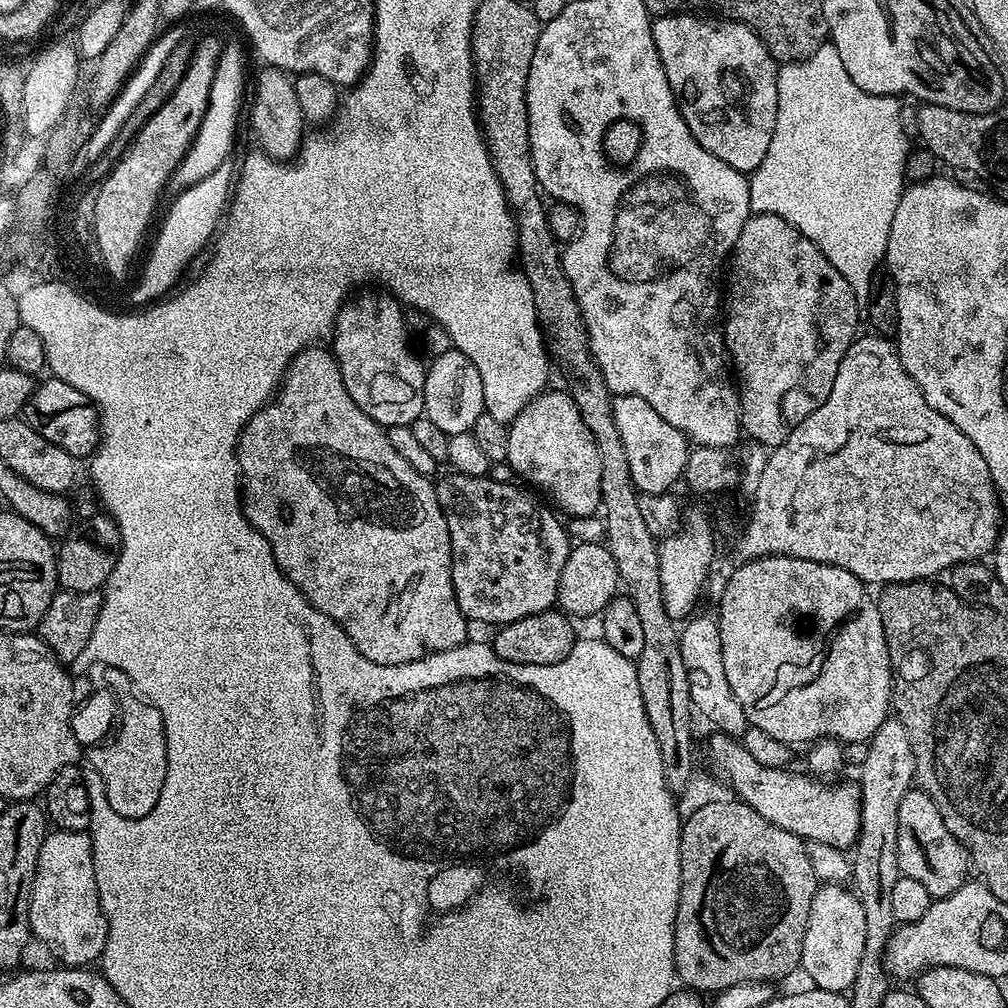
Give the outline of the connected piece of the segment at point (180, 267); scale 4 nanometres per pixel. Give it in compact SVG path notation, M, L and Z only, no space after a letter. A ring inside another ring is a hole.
M231 163L218 166L214 174L202 178L202 182L190 186L185 192L175 197L176 201L169 206L168 213L160 224L160 233L152 244L152 253L144 264L144 273L141 274L140 281L136 284L136 291L132 294L132 300L136 303L133 305L144 306L149 302L159 301L165 294L171 293L177 287L176 279L179 276L181 279L187 273L192 259L216 235L230 203L230 193L234 188L234 168L232 167Z

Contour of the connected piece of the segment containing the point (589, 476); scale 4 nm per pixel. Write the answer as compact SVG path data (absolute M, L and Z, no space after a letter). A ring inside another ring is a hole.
M545 390L541 392L530 403L524 405L524 409L508 424L508 459L506 464L507 467L512 467L522 479L529 480L533 484L531 487L537 493L545 492L553 500L551 503L565 517L595 516L602 508L600 503L602 457L598 455L594 434L590 434L586 422L582 422L582 414L578 414L578 406L574 406L574 398L570 398L567 391L559 391Z

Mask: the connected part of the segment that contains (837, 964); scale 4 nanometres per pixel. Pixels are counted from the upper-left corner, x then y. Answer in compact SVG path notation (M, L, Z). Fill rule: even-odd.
M820 884L810 902L808 929L802 942L800 968L812 979L811 983L827 992L847 993L858 974L862 954L866 946L866 914L862 914L862 902L858 902L855 891L843 884Z

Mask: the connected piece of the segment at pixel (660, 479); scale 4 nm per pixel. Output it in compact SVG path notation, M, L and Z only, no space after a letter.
M618 396L612 397L612 413L614 422L618 426L618 434L622 434L622 446L626 446L626 462L630 462L630 474L636 487L637 493L646 496L662 496L673 491L672 487L681 483L684 467L688 461L690 451L690 441L687 436L682 434L666 418L661 418L655 412L654 406L637 396Z

